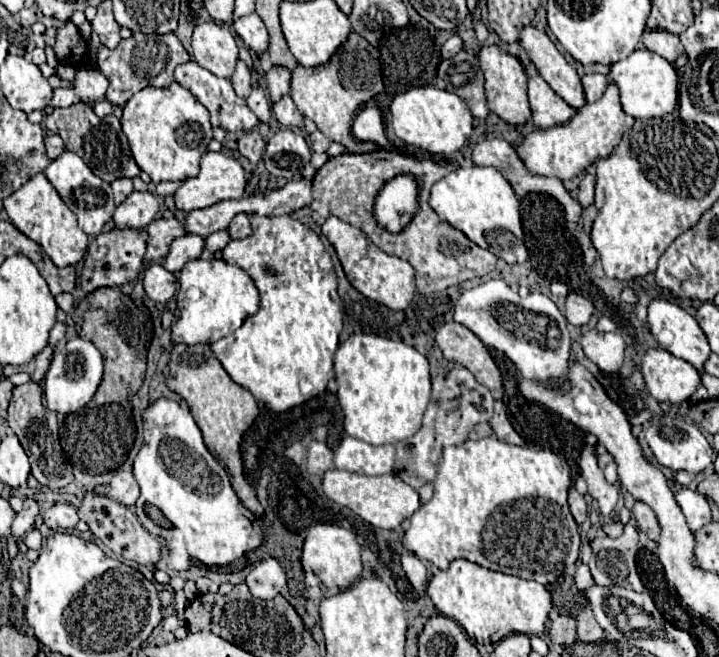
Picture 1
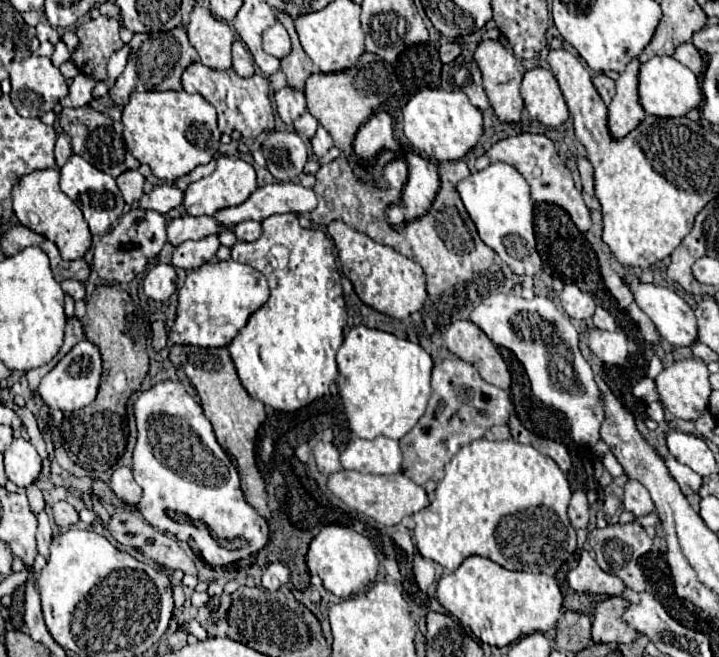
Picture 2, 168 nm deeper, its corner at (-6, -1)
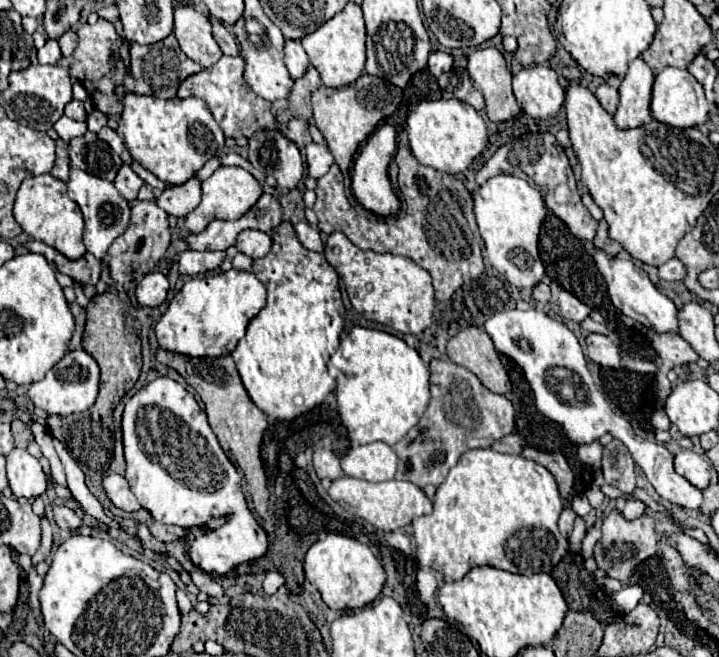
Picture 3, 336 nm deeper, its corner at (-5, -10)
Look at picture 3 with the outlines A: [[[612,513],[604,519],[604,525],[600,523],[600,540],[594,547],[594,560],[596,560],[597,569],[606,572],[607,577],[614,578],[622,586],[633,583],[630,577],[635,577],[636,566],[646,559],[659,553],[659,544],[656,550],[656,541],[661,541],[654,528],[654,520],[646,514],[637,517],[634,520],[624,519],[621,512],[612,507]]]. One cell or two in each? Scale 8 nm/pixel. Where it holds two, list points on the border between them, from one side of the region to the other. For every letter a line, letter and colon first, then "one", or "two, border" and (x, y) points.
A: one

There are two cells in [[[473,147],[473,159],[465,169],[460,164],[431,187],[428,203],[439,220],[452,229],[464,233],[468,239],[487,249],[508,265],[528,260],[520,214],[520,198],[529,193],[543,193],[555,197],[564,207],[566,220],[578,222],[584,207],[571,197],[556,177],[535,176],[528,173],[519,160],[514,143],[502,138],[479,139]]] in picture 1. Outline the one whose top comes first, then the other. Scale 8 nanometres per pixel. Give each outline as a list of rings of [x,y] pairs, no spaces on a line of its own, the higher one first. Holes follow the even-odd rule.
[[[490,138],[490,140],[479,139],[477,141],[481,143],[477,143],[477,145],[473,147],[473,159],[470,160],[470,163],[477,164],[478,166],[495,167],[495,169],[500,171],[501,175],[511,184],[513,192],[515,192],[515,195],[519,199],[526,197],[529,193],[552,195],[552,197],[555,197],[555,199],[561,203],[561,206],[564,207],[566,220],[569,222],[578,222],[584,207],[580,205],[576,199],[571,197],[572,195],[565,189],[562,181],[556,179],[556,177],[535,176],[528,173],[525,164],[522,163],[517,156],[514,143],[509,143],[502,138]]]
[[[472,163],[468,166],[465,169],[460,164],[434,183],[428,197],[431,209],[443,224],[464,233],[473,243],[491,251],[499,259],[504,259],[508,265],[522,264],[528,260],[528,251],[524,242],[519,198],[495,167]]]

